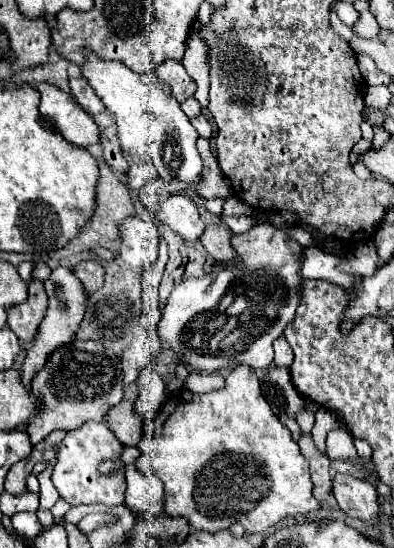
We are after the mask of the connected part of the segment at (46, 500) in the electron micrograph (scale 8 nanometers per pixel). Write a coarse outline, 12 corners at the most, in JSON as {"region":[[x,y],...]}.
{"region":[[51,465],[39,473],[39,505],[51,509],[61,495],[51,483]]}

